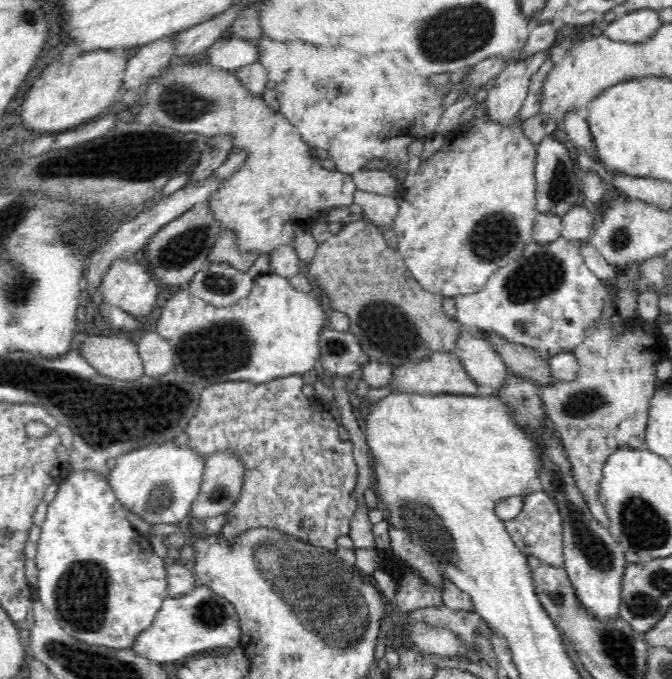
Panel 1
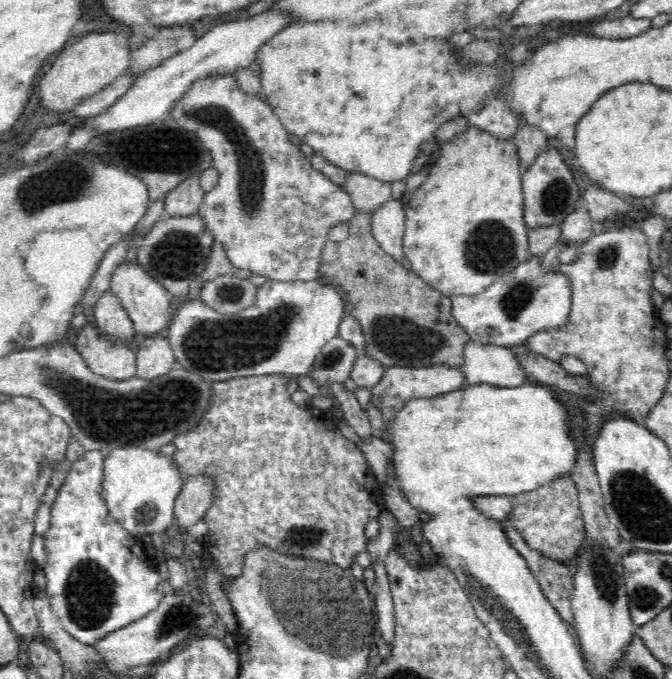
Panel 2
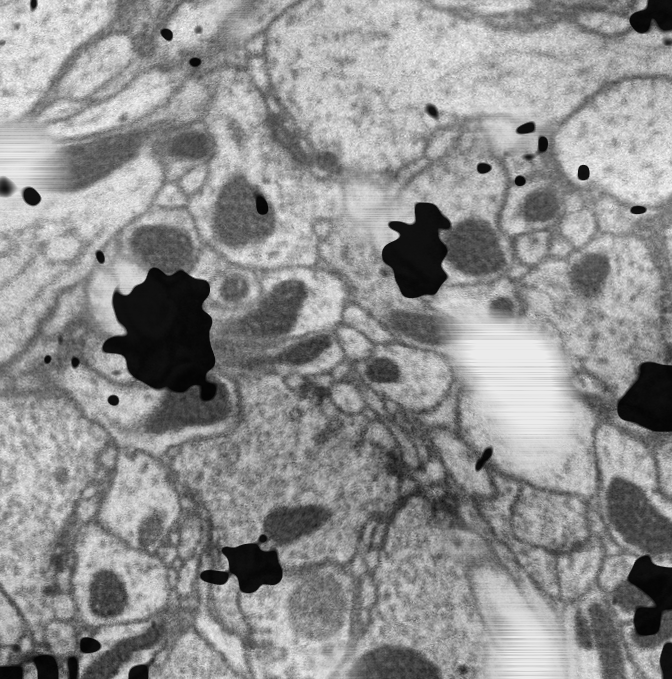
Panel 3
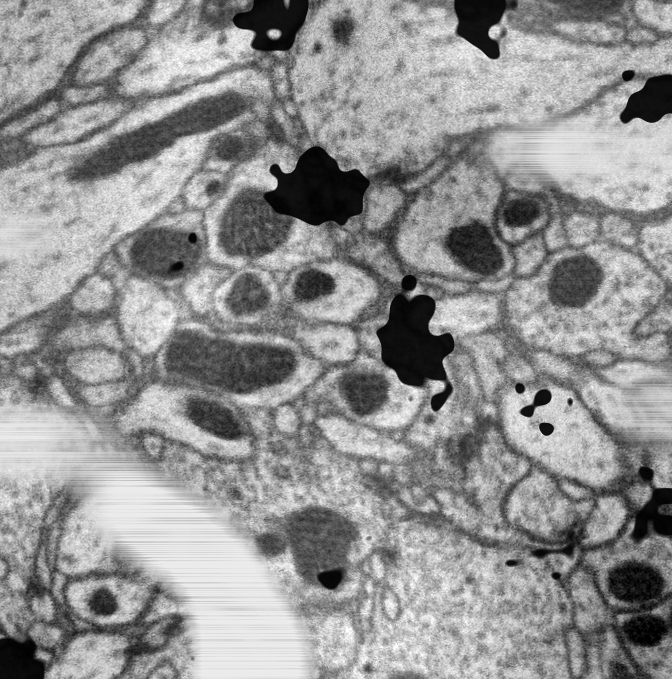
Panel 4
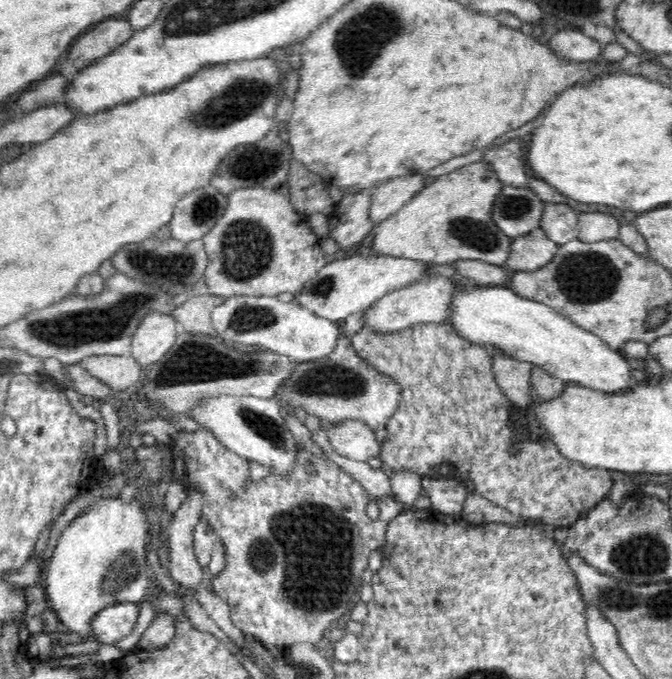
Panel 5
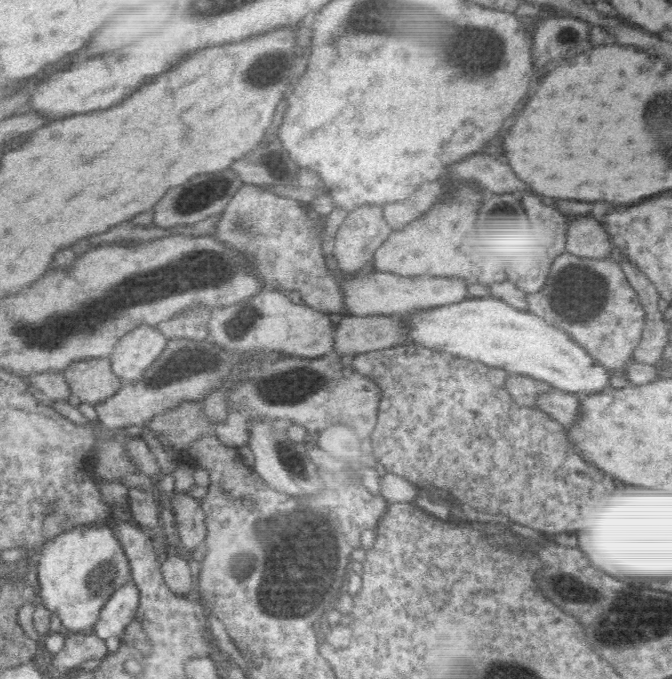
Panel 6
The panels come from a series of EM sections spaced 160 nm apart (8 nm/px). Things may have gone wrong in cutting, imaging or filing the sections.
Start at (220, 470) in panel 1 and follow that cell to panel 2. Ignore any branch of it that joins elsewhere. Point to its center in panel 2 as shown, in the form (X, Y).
(198, 495)

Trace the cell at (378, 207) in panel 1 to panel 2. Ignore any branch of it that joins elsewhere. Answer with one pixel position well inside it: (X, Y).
(387, 224)

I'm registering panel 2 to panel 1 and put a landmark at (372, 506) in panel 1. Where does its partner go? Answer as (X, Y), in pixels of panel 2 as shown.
(377, 513)

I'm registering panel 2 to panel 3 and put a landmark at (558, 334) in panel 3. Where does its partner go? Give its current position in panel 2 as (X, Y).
(558, 326)

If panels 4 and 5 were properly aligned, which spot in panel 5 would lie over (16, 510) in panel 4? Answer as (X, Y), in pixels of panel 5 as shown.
(22, 511)

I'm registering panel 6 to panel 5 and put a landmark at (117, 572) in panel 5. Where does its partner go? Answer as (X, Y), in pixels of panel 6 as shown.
(113, 561)

